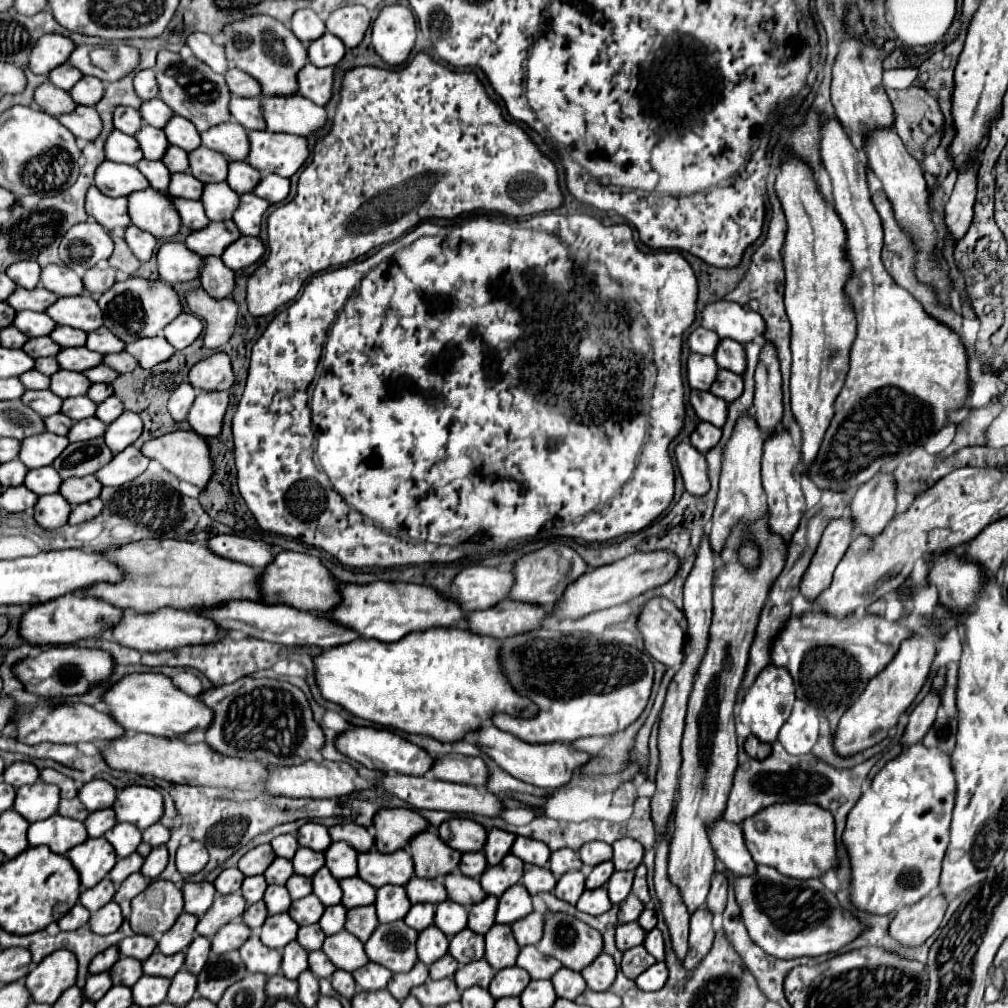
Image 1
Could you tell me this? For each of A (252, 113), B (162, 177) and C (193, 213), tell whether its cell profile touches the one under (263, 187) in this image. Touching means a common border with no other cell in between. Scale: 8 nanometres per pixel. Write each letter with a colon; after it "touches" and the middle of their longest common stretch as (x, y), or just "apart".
A: apart
B: apart
C: apart

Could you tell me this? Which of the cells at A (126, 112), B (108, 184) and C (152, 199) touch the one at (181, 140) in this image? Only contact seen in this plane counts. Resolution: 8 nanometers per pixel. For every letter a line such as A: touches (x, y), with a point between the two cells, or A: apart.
A: apart
B: apart
C: apart

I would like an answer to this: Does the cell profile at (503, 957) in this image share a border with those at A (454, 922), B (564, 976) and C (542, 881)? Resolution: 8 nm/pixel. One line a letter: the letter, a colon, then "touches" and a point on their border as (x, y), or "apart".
A: apart
B: apart
C: apart

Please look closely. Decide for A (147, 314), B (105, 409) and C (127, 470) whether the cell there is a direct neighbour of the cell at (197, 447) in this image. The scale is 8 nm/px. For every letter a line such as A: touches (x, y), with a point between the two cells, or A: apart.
A: apart
B: apart
C: touches (144, 455)

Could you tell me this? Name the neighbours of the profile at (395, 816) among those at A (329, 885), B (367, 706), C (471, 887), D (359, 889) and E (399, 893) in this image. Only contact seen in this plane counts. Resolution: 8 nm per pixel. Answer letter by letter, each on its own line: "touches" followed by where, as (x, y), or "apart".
A: apart
B: apart
C: apart
D: apart
E: apart

